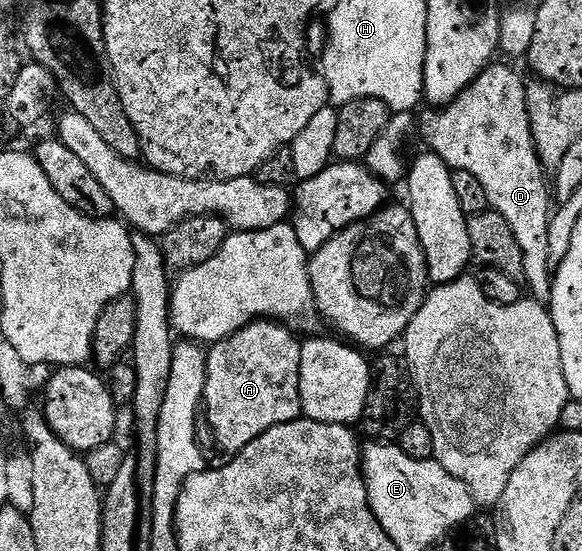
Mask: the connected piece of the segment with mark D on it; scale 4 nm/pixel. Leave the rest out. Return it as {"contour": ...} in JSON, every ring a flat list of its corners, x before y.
{"contour":[[493,64,465,88,450,105,443,108,425,109,425,114,418,118,418,134,424,137,424,142,431,153,443,160,451,171,461,170,470,172,482,184,488,197,491,209,510,224,510,232,514,232,514,240,518,240,518,248,522,248,522,268,524,269,523,281,533,299,545,304,552,301,552,279,554,267,550,264,550,206,548,210,548,198,550,202,550,182,546,177,544,165,536,155,534,136,530,128,530,116,526,96,528,86,508,66]]}

